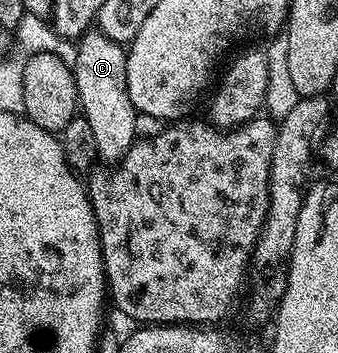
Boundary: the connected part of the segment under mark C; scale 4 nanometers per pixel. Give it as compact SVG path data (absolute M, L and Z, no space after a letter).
M98 29L85 31L76 43L74 72L78 111L90 121L98 156L108 165L119 164L138 138L134 129L137 112L126 89L127 60L127 50L121 44L110 41L110 37L106 37Z

